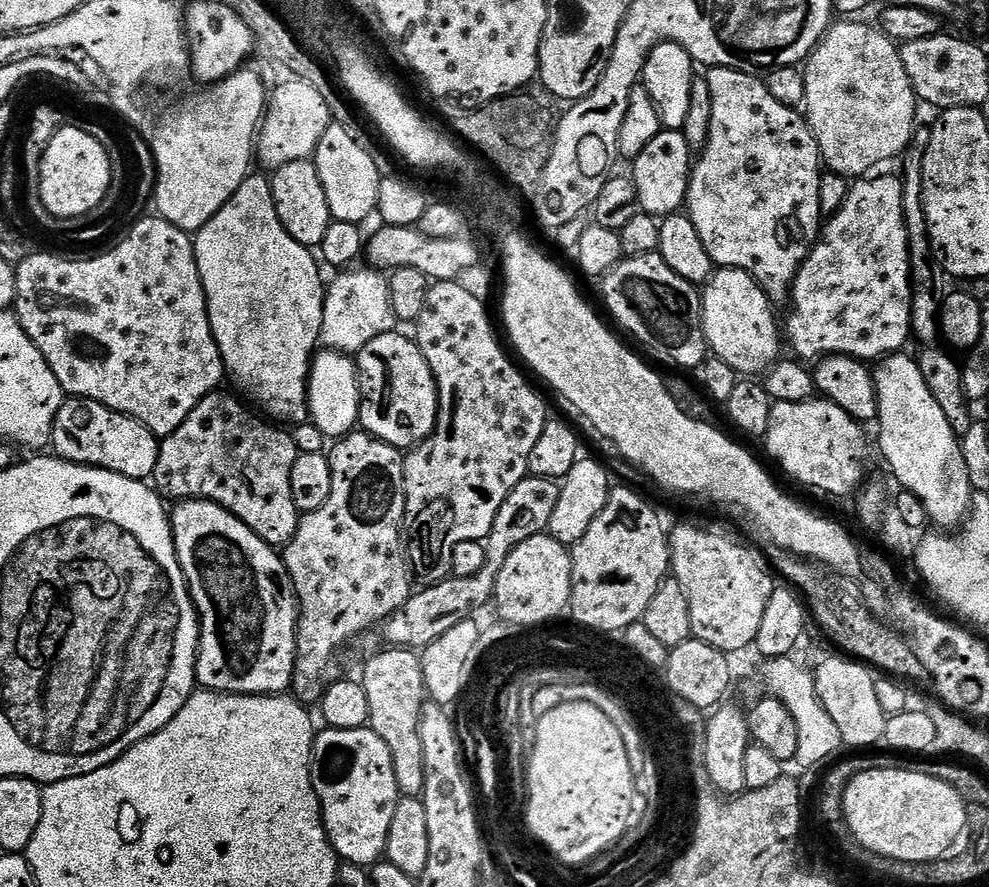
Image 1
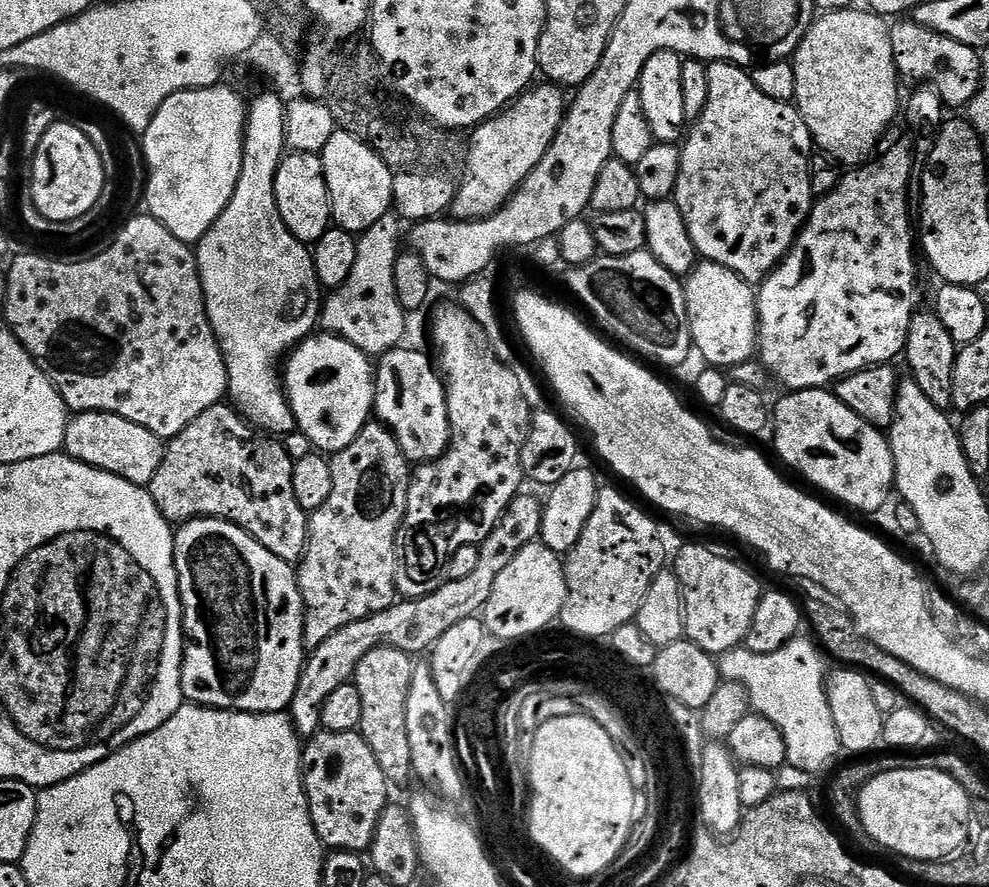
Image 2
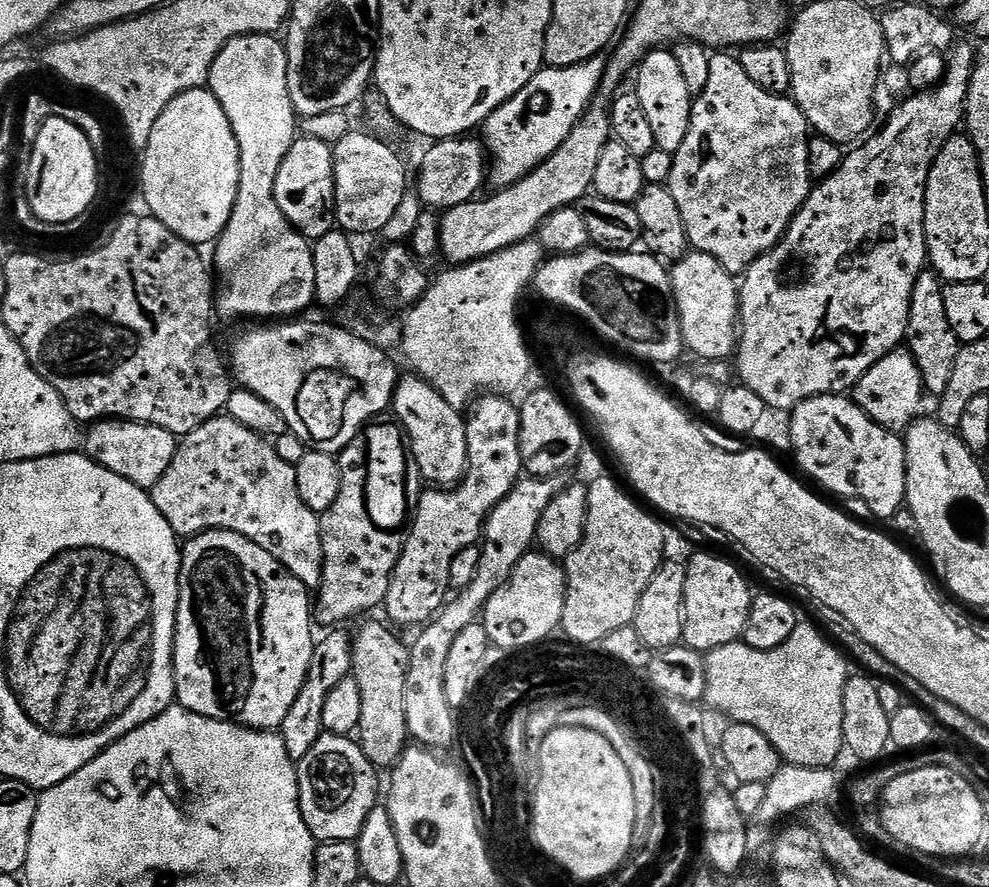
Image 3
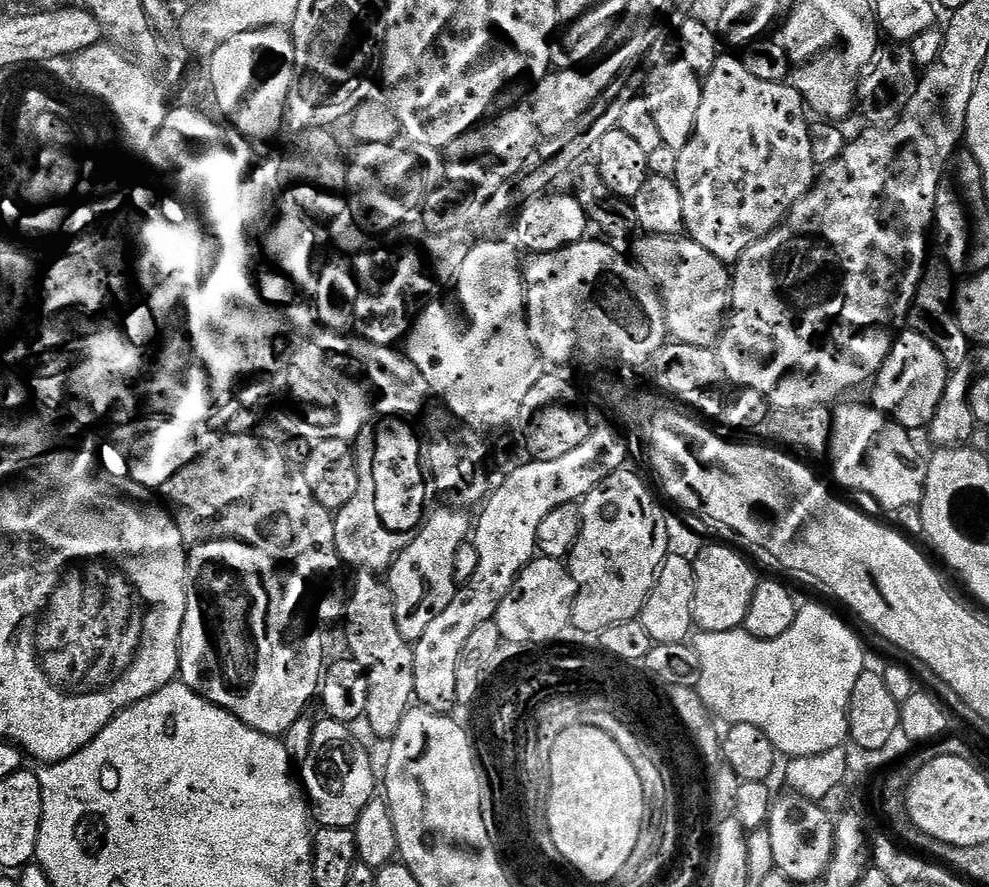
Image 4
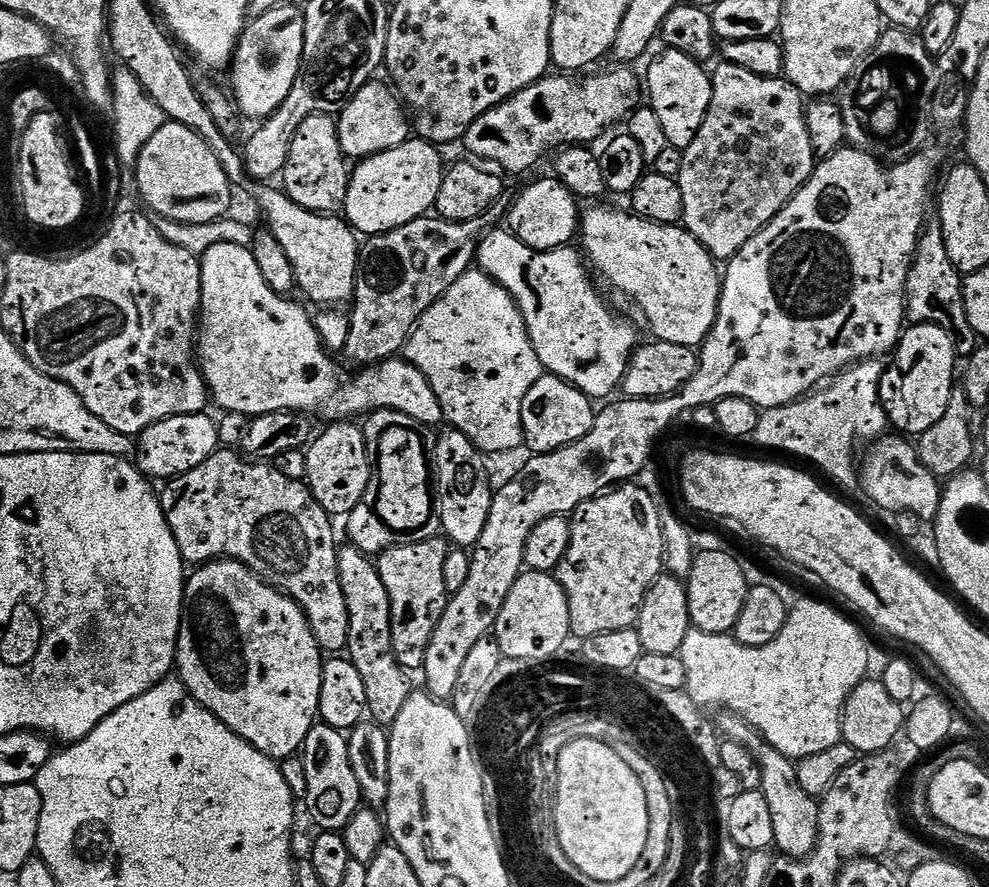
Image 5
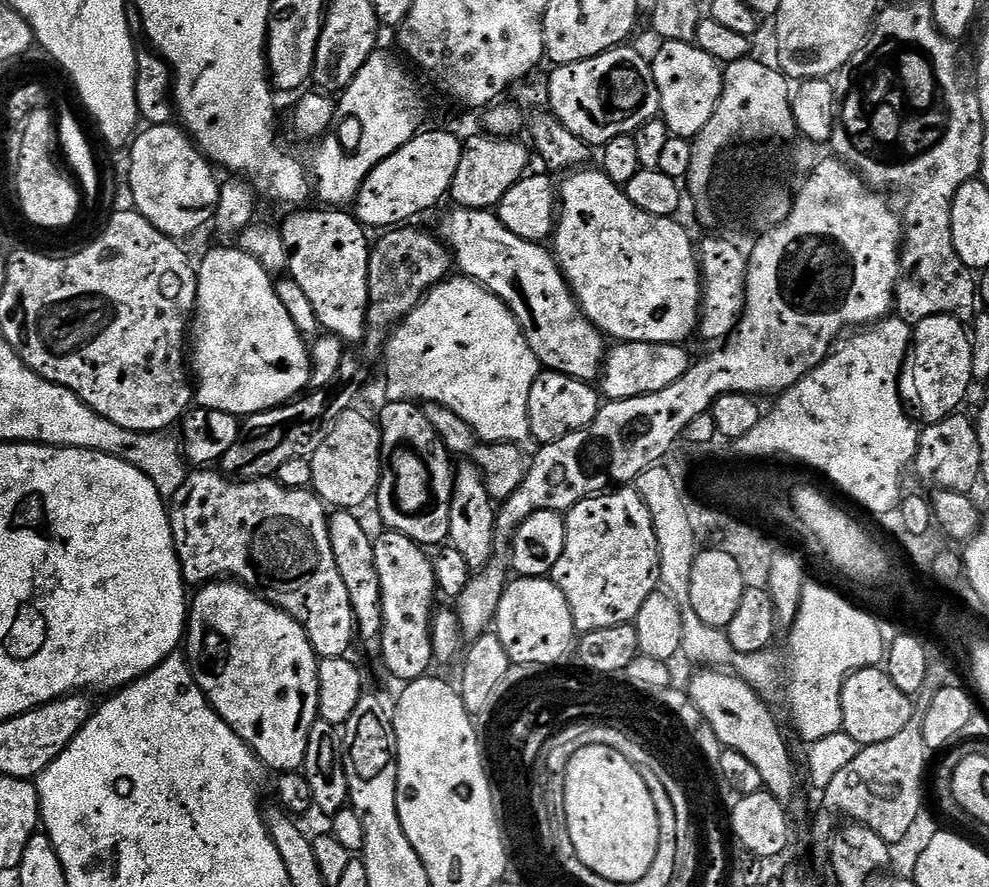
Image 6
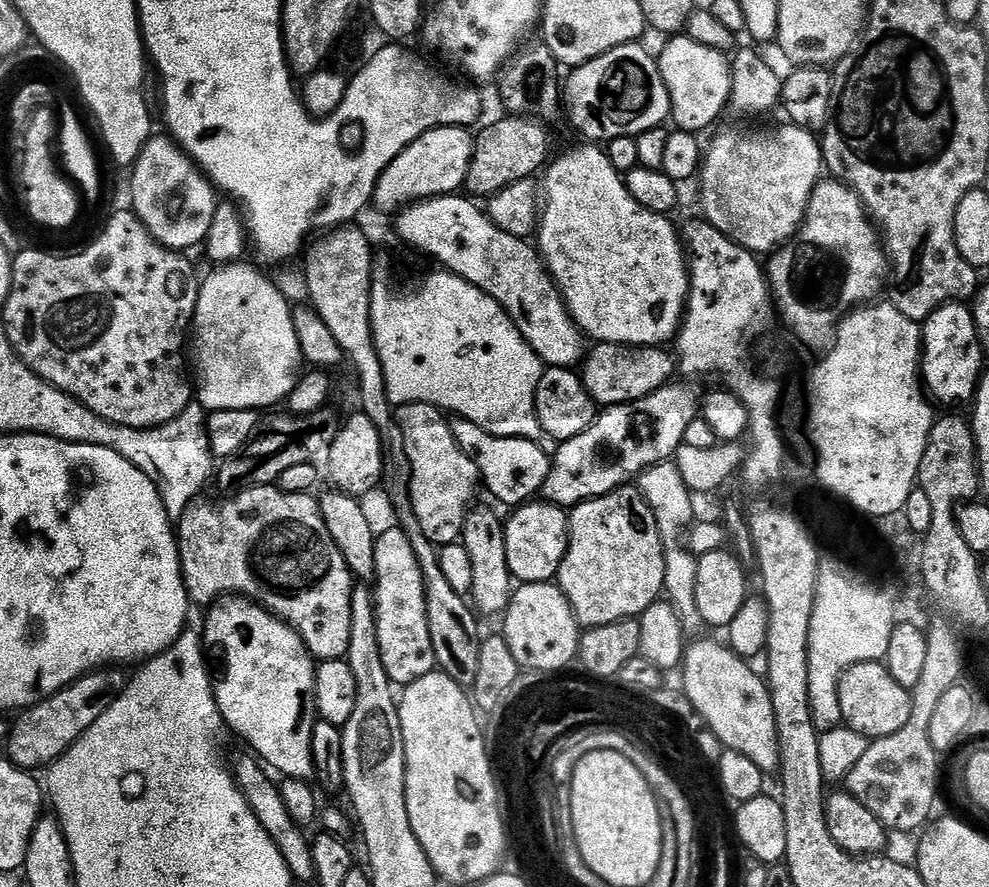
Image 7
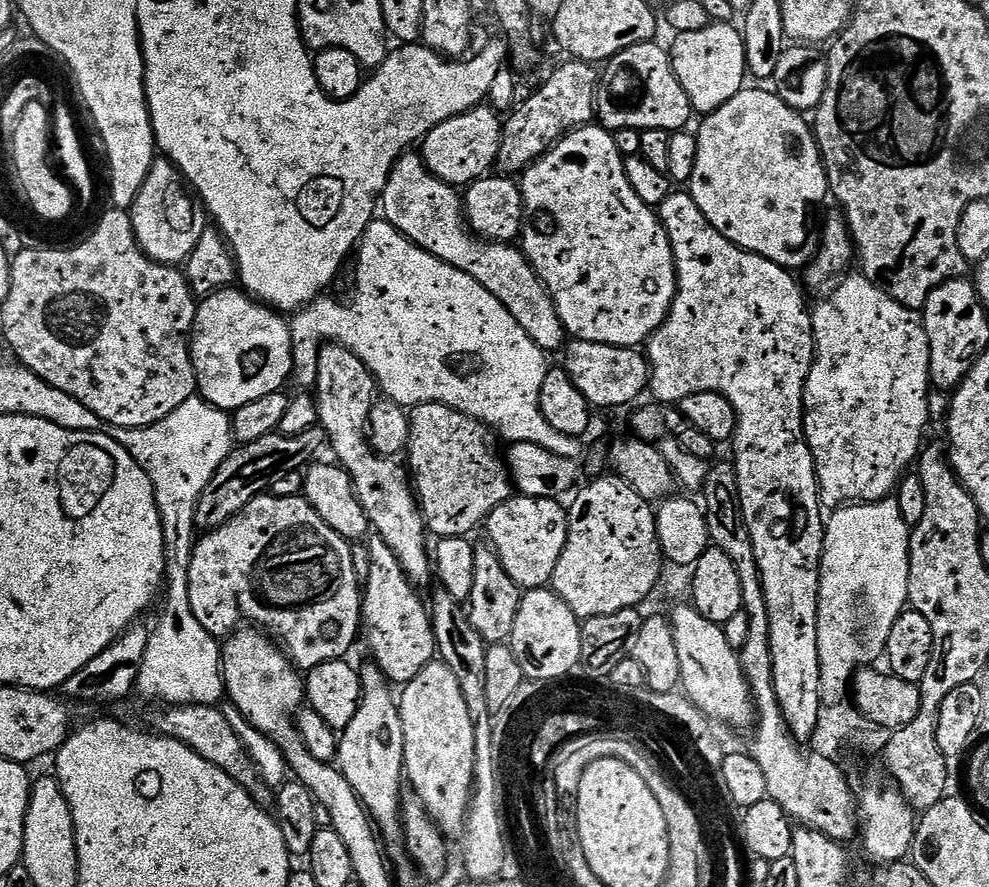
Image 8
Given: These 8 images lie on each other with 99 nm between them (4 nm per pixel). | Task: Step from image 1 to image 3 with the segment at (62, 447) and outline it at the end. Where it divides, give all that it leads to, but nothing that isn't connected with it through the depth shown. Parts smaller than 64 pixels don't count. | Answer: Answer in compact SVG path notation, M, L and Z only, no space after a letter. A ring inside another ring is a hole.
M98 420L86 432L87 455L106 470L134 482L145 490L153 488L158 478L162 478L162 474L170 470L177 447L178 438L174 433L153 424L137 424L135 420Z

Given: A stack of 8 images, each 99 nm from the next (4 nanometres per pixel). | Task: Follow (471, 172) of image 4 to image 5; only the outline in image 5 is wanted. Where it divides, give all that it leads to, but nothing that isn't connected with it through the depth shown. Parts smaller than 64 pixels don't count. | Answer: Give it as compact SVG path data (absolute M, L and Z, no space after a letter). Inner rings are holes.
M616 67L620 68L577 76L545 75L543 80L526 86L498 107L479 116L462 138L462 145L469 152L465 153L477 161L497 164L492 165L497 169L528 172L548 151L551 153L561 146L591 145L591 140L598 139L603 132L611 133L615 124L623 125L642 104L641 77L639 80L628 69L631 67Z

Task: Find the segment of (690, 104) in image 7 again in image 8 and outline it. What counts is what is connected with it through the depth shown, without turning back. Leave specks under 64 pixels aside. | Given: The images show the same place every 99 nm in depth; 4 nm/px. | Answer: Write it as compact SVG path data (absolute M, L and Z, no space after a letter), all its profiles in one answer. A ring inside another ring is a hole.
M710 22L702 30L694 30L694 34L679 34L675 39L670 47L672 69L682 82L682 90L686 90L686 98L690 98L693 113L714 112L746 88L746 50L741 29L735 23Z

